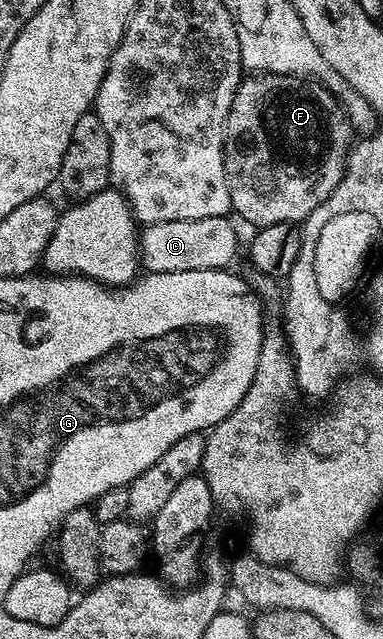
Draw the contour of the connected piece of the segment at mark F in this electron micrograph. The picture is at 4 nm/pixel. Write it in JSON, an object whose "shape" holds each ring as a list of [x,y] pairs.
{"shape":[[[256,73],[241,78],[240,88],[232,102],[228,132],[224,134],[224,164],[232,211],[240,214],[246,222],[256,223],[257,228],[279,223],[299,224],[307,219],[318,205],[322,205],[322,201],[330,197],[330,193],[334,193],[348,162],[353,139],[352,127],[344,120],[345,108],[327,88],[316,85],[316,88],[309,89],[298,83],[299,80],[291,76]]]}

